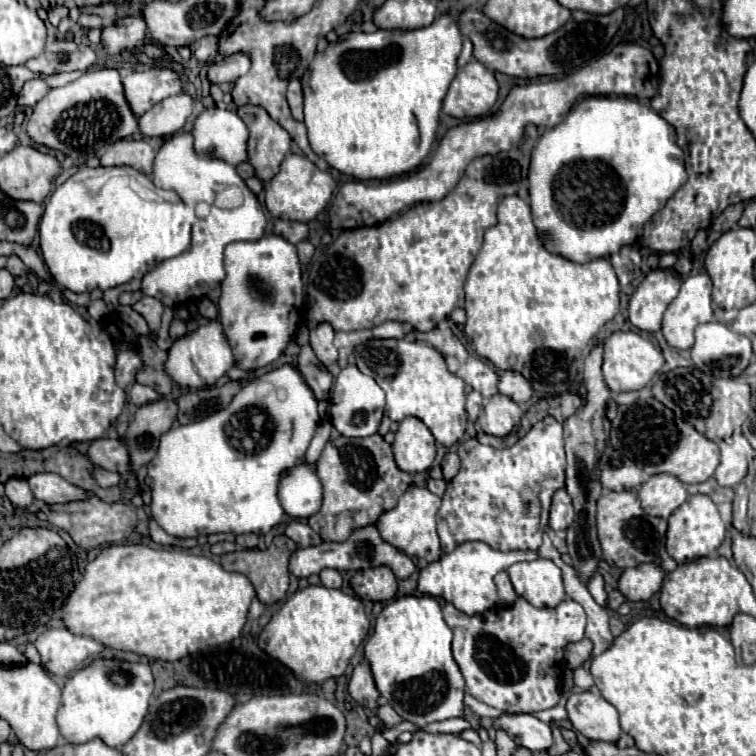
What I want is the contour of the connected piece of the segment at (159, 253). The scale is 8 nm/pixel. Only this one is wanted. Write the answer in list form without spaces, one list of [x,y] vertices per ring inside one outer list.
[[[82,166],[74,176],[70,176],[64,184],[60,184],[54,190],[54,194],[50,196],[50,200],[46,204],[46,210],[44,210],[44,216],[40,218],[40,250],[42,250],[44,262],[46,262],[48,270],[50,270],[50,274],[54,276],[54,280],[60,286],[64,286],[64,288],[68,288],[72,292],[92,292],[94,288],[108,290],[108,288],[126,284],[132,278],[142,278],[144,272],[150,272],[162,260],[174,258],[180,252],[186,252],[188,250],[188,244],[190,244],[192,222],[194,222],[194,214],[188,210],[188,206],[182,202],[182,198],[176,192],[172,192],[172,190],[156,188],[146,174],[142,174],[142,172],[138,172],[138,170],[130,168],[130,166],[118,166],[118,168],[102,168],[102,166],[100,168],[86,168],[86,166]]]

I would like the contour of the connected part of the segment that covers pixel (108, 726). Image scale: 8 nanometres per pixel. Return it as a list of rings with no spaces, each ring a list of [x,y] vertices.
[[[96,660],[74,672],[62,688],[62,706],[58,710],[60,734],[70,744],[84,744],[100,738],[106,746],[118,748],[126,744],[140,728],[148,714],[148,700],[154,690],[154,678],[148,664]]]

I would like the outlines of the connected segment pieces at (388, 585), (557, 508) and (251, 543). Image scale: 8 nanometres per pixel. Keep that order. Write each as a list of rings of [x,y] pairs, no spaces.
[[[378,566],[356,572],[350,580],[350,586],[362,600],[368,596],[372,602],[384,602],[396,594],[398,582],[388,566]]]
[[[562,488],[554,494],[552,498],[552,508],[550,508],[550,528],[552,530],[566,530],[576,518],[576,512],[572,508],[572,500],[568,492]]]
[[[240,534],[240,536],[236,536],[236,546],[238,546],[240,550],[256,548],[256,546],[258,546],[258,536],[256,536],[256,534]]]

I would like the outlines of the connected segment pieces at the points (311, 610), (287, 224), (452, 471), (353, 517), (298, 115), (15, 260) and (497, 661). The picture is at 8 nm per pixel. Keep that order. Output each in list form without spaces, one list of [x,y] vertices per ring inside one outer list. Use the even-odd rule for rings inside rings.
[[[318,584],[318,586],[300,588],[294,596],[290,596],[284,602],[284,606],[266,624],[266,628],[262,630],[262,634],[258,638],[258,644],[272,658],[276,658],[284,666],[292,668],[296,672],[296,676],[300,676],[300,680],[324,682],[326,678],[344,674],[346,666],[350,664],[350,658],[354,656],[354,652],[362,644],[362,640],[366,638],[368,628],[370,628],[370,622],[368,622],[368,616],[366,616],[366,610],[364,610],[364,604],[360,602],[360,598],[348,596],[342,590],[332,590],[332,588],[324,588]]]
[[[276,220],[274,232],[280,232],[288,242],[298,244],[308,238],[308,226],[304,222],[290,222],[290,220]]]
[[[448,452],[442,460],[442,476],[446,482],[450,482],[456,474],[458,474],[458,468],[460,468],[460,460],[458,460],[458,454],[456,452]]]
[[[380,434],[330,440],[316,462],[316,474],[324,488],[324,504],[308,518],[308,524],[326,542],[344,542],[356,528],[376,524],[380,514],[392,510],[412,484],[412,476],[396,466],[392,446]]]
[[[292,80],[288,84],[288,104],[290,104],[292,116],[298,122],[302,122],[304,114],[302,114],[302,86],[300,86],[300,80]]]
[[[10,256],[10,258],[8,258],[6,270],[12,272],[12,276],[26,276],[26,274],[28,274],[28,268],[24,266],[24,262],[22,262],[18,256]]]
[[[518,598],[514,602],[514,606],[510,606],[510,608],[496,606],[496,608],[490,608],[486,612],[474,614],[474,616],[468,616],[468,614],[456,610],[452,604],[446,604],[442,608],[442,614],[444,614],[446,624],[454,632],[452,656],[466,680],[468,692],[476,700],[480,700],[488,706],[494,706],[498,710],[528,712],[528,714],[536,714],[540,710],[548,710],[558,704],[558,700],[560,700],[558,672],[560,672],[560,664],[564,658],[562,650],[566,644],[584,638],[586,616],[584,616],[584,608],[580,608],[580,604],[566,598],[556,608],[534,608],[524,598]]]

